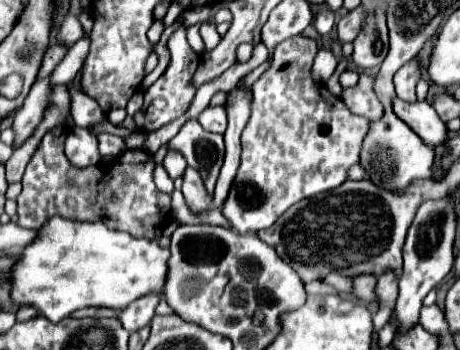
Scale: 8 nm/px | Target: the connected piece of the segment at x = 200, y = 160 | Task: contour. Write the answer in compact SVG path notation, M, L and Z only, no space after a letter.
M193 119L187 121L181 133L169 141L169 149L177 149L181 151L181 155L185 155L187 163L201 173L201 179L205 181L205 191L213 195L217 173L223 165L225 155L223 135L203 131L203 127Z

